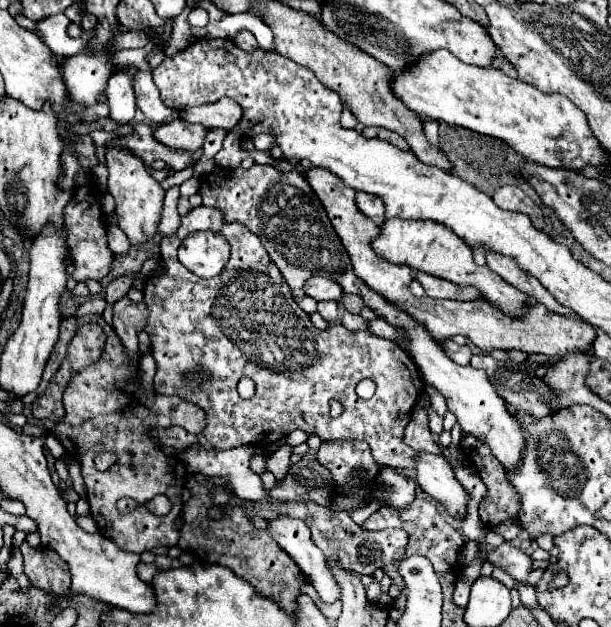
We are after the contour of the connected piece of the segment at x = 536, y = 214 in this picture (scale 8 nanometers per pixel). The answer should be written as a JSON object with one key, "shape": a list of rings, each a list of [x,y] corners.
{"shape":[[[511,184],[511,186],[501,186],[501,188],[495,192],[493,200],[495,200],[495,204],[497,204],[499,208],[503,208],[503,210],[513,210],[513,212],[523,212],[523,214],[527,214],[527,216],[531,218],[531,222],[533,222],[539,230],[545,228],[545,218],[543,218],[541,208],[539,208],[521,188],[517,188],[517,186],[513,186],[513,184]]]}

